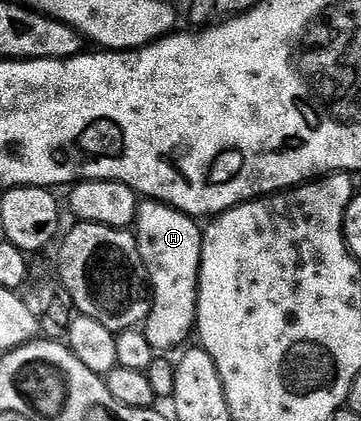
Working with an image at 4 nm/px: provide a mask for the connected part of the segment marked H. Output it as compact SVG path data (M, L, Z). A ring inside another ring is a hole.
M142 199L138 203L132 232L138 238L140 259L152 294L150 313L144 322L144 332L148 343L152 343L156 351L170 351L166 349L174 349L182 344L185 346L187 344L185 341L195 332L198 319L198 276L202 258L203 226L195 218L180 212L173 205L166 205L163 201Z

